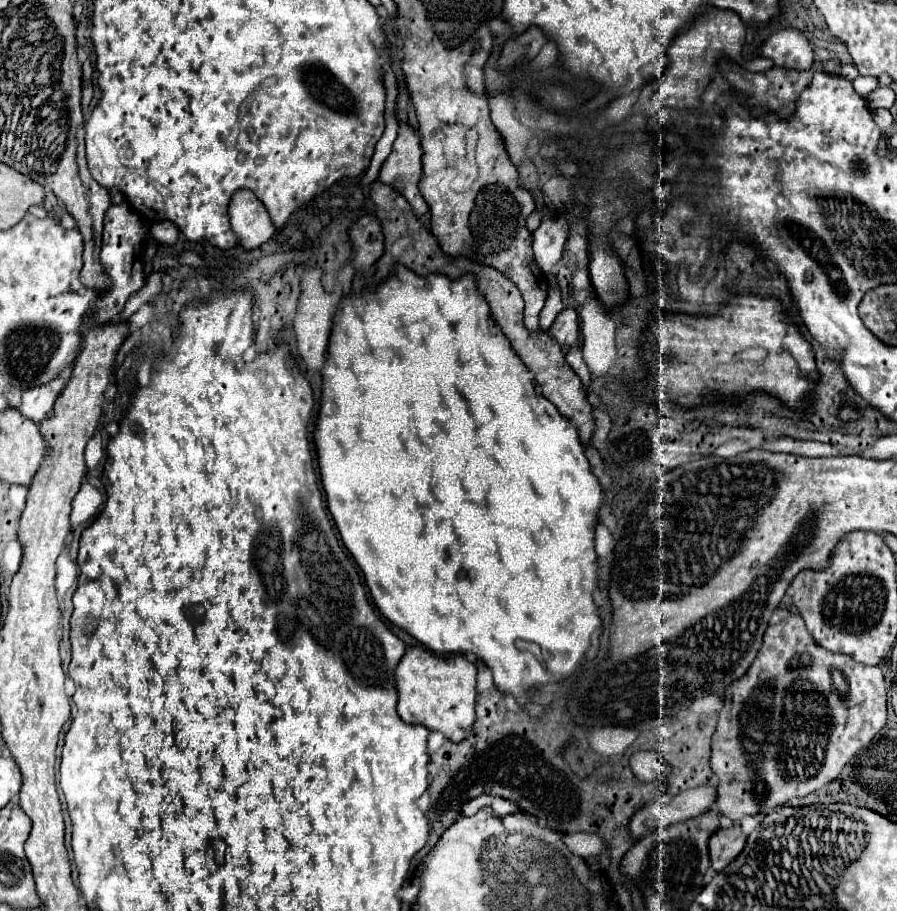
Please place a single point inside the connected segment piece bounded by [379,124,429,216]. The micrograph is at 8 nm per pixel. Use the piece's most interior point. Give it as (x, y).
(402, 170)

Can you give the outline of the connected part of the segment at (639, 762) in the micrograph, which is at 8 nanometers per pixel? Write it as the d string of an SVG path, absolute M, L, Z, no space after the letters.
M635 752L629 760L633 774L641 782L653 782L661 778L661 774L669 774L669 764L665 764L659 752Z

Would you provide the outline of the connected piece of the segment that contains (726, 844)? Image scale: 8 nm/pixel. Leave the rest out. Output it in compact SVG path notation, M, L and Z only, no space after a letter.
M735 824L729 828L719 828L711 840L709 840L709 850L711 850L711 866L721 872L745 846L747 836L743 830Z

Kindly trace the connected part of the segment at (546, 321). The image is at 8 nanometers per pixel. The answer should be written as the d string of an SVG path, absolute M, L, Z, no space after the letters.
M551 278L551 290L549 290L549 296L547 296L545 306L541 310L541 330L549 330L549 326L553 324L555 316L561 310L563 310L563 302L561 302L561 296L559 296L559 288L557 288L555 278Z

